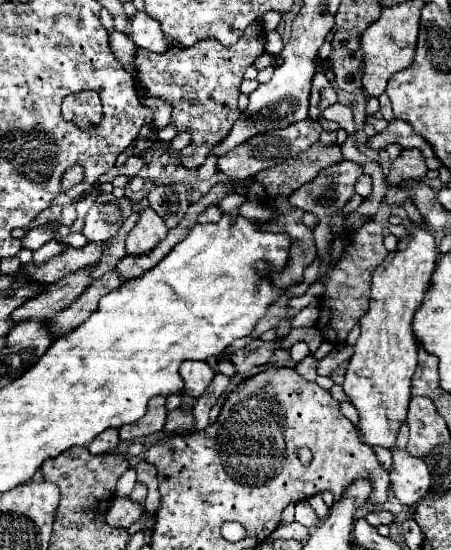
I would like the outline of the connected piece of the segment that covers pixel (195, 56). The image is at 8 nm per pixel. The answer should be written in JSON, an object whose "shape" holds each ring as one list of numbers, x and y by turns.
{"shape":[[256,21,248,25,244,35,236,45,224,47,220,41,198,41,192,47,168,47,166,53,150,53,146,49,136,49,134,55,134,77,138,89,138,99,144,103,146,97,160,97,172,107,172,123,178,133,190,133,192,143,184,147,178,155,180,165,196,169,208,157,212,145,220,143,222,137,232,129,240,115,236,105,240,95,240,83,244,71,264,53,266,35,262,25]]}

